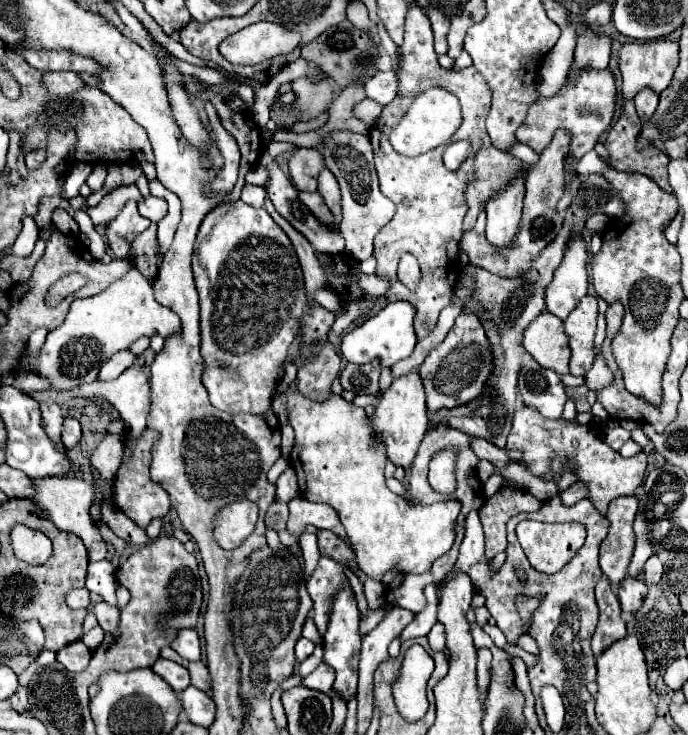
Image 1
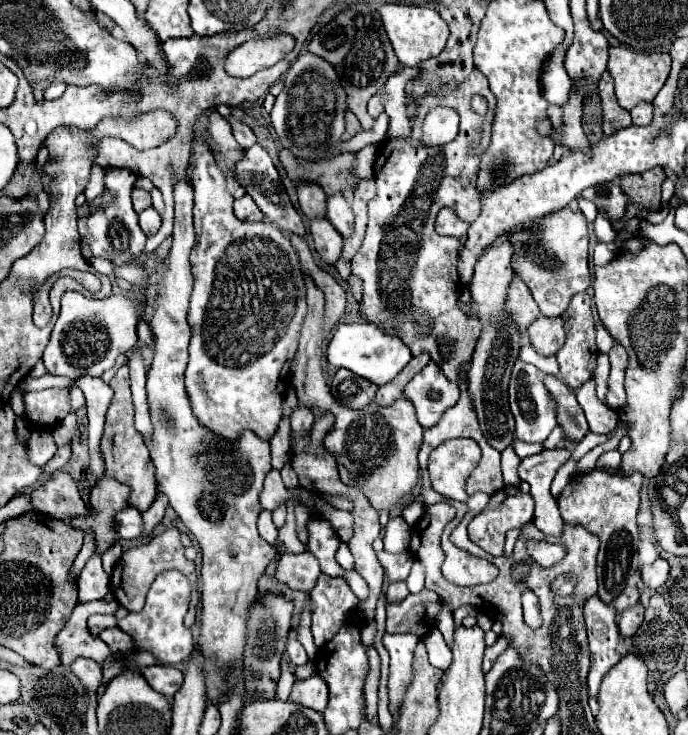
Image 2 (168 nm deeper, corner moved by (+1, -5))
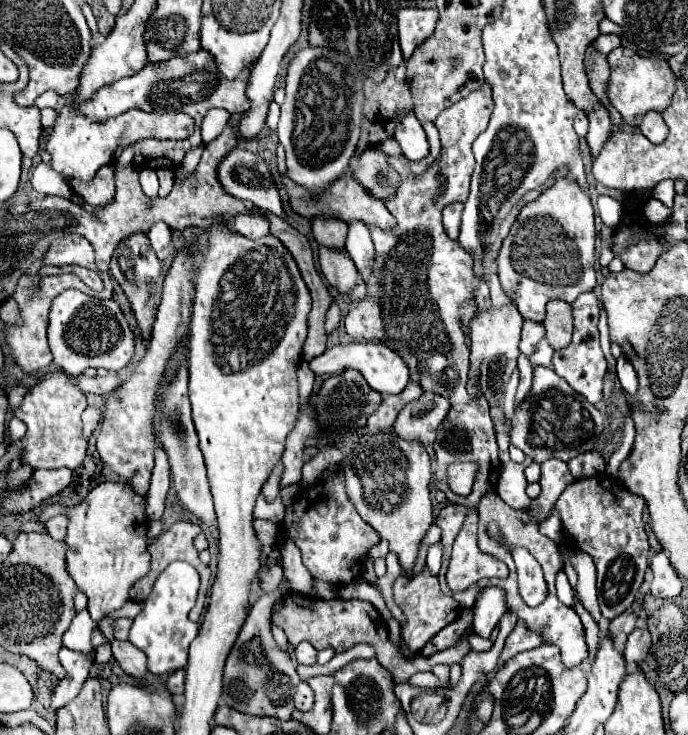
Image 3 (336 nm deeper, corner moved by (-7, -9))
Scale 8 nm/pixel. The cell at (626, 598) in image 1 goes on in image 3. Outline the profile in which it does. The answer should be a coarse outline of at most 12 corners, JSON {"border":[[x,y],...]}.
{"border":[[633,629],[623,651],[627,661],[641,663],[651,647],[649,629]]}

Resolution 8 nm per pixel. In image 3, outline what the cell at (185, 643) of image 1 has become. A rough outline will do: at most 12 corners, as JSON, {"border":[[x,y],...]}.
{"border":[[171,563],[129,641],[163,675],[187,667],[199,573]]}

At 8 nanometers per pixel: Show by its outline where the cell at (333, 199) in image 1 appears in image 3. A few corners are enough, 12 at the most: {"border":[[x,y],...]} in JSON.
{"border":[[349,223],[345,251],[367,281],[375,257],[369,227]]}

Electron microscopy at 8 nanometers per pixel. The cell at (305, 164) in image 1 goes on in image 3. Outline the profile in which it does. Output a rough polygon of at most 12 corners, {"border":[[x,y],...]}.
{"border":[[313,217],[319,245],[343,249],[347,223]]}

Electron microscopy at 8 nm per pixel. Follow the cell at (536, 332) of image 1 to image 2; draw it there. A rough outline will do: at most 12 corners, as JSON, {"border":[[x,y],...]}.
{"border":[[541,315],[529,339],[541,355],[565,343],[565,321]]}

